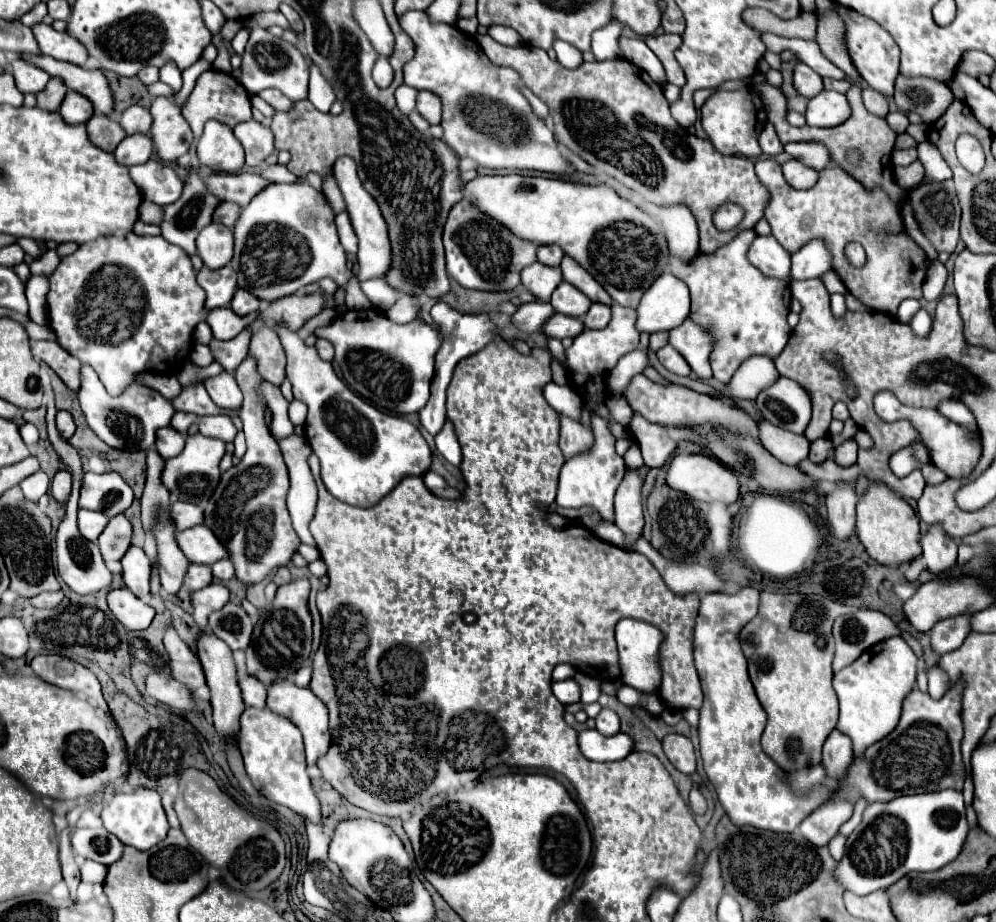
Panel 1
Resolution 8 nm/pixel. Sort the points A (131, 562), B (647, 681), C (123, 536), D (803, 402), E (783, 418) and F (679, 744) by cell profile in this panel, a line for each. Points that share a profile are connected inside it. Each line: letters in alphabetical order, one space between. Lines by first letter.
A
B
C
D E
F

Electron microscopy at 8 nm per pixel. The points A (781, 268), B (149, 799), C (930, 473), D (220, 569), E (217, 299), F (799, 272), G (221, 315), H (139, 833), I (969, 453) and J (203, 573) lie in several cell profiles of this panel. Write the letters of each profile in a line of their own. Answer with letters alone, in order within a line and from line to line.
A
B H
C
D
E
F
G
I
J

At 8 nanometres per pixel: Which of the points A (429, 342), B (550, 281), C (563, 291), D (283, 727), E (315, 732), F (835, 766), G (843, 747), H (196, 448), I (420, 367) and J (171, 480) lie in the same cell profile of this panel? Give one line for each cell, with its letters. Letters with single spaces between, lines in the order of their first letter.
A I
B
C
D
E
F G
H J

